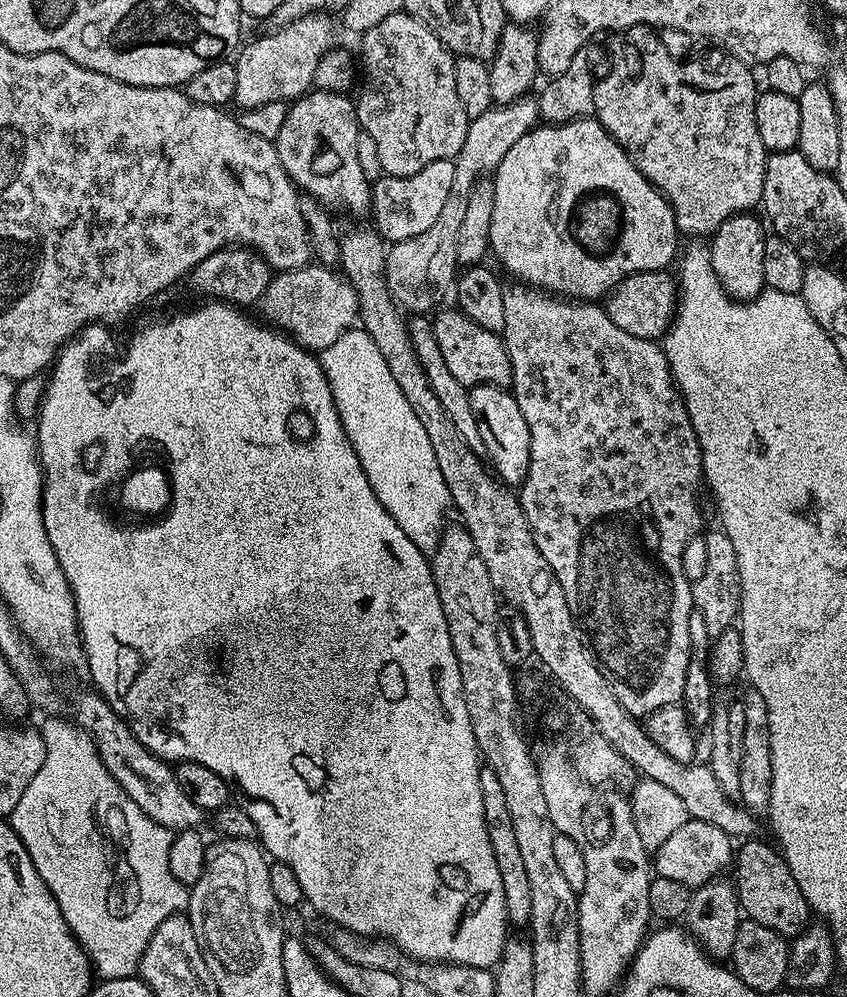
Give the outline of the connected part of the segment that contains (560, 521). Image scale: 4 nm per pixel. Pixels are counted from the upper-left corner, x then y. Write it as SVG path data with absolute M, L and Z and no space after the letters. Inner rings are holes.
M508 282L504 284L504 293L502 302L506 306L506 326L502 333L502 339L506 346L506 354L510 354L510 364L512 366L512 382L510 391L518 402L518 410L522 410L522 418L526 418L526 426L530 426L530 470L526 474L524 483L519 485L518 499L522 510L526 514L526 522L534 534L534 542L538 550L542 550L542 558L550 562L550 570L562 582L562 590L566 593L566 602L570 602L570 614L576 619L576 625L580 627L581 633L596 661L600 666L600 673L606 678L610 690L614 690L614 698L622 702L622 706L634 717L647 718L651 712L656 712L662 706L671 704L680 704L684 699L684 687L686 686L686 670L690 662L690 614L694 610L692 602L693 581L688 580L684 573L684 551L688 548L688 543L696 536L696 531L700 528L700 500L696 497L696 491L702 488L702 477L704 474L704 456L700 453L700 439L697 438L695 430L690 422L690 414L684 405L684 398L676 388L676 379L672 376L672 371L668 365L668 359L664 353L663 347L657 341L647 340L646 338L634 338L634 334L626 334L626 330L621 330L610 322L607 311L596 302L577 302L571 298L553 298L549 293L532 288L528 284L519 282Z

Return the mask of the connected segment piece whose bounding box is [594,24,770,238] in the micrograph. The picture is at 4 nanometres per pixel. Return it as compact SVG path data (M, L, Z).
M635 24L632 27L633 34L636 36L638 42L641 47L646 50L647 56L654 56L654 66L656 66L656 72L646 72L646 76L648 76L648 86L640 86L634 87L634 90L640 90L642 94L648 94L648 96L654 96L654 100L634 100L634 94L638 96L640 92L624 92L624 98L628 98L628 100L600 100L598 98L598 102L594 102L594 116L595 119L600 121L600 125L602 125L607 132L612 135L614 139L616 139L622 147L626 150L626 154L628 157L634 162L634 166L638 166L638 170L641 174L644 175L648 181L659 190L659 192L663 192L665 198L668 200L668 205L674 210L674 214L676 215L676 231L677 233L683 234L684 232L688 236L688 238L708 238L711 237L712 233L718 231L718 229L722 226L724 222L731 219L732 216L742 216L753 211L752 208L761 203L764 198L764 179L766 178L766 162L768 161L768 157L770 155L768 149L762 146L762 138L758 138L758 122L754 122L754 110L756 109L756 98L758 95L758 87L756 88L756 80L752 77L753 69L748 67L746 64L741 68L736 68L736 78L734 78L734 86L732 86L732 90L728 88L726 92L714 92L714 100L704 100L700 94L696 94L696 100L694 100L694 96L686 90L686 88L682 88L682 90L670 90L670 74L668 74L668 63L666 58L670 54L652 54L652 50L654 50L654 37L657 36L657 33L653 31L653 29L649 28L647 24Z

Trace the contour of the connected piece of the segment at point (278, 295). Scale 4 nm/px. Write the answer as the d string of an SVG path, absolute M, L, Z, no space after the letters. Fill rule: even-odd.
M316 262L289 272L276 272L258 301L259 308L261 312L259 315L271 327L291 336L296 343L301 344L313 354L319 354L325 348L334 346L334 342L338 342L338 338L342 338L342 334L349 331L357 323L360 314L360 303L348 277L331 267L321 266Z

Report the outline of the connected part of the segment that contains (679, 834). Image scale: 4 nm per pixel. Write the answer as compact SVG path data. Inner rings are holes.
M689 818L685 824L678 826L678 830L674 830L674 834L670 834L670 838L662 844L654 852L654 872L656 876L662 878L670 878L670 882L682 882L689 890L701 888L704 884L708 884L711 880L723 877L724 872L733 867L734 864L734 840L722 830L718 830L718 826L710 826L710 822L702 822L701 820L693 820Z

